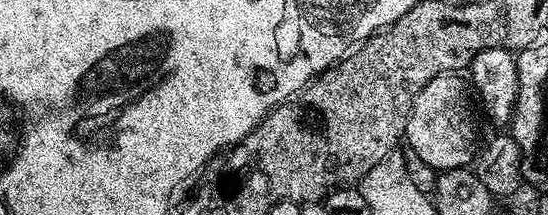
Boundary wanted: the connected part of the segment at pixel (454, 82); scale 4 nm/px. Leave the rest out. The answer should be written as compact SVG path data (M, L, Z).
M450 73L429 81L415 97L405 127L404 138L408 148L438 172L466 168L477 155L477 137L467 101L469 91L461 78L458 74Z

